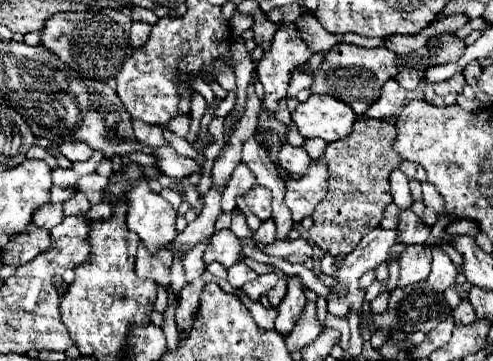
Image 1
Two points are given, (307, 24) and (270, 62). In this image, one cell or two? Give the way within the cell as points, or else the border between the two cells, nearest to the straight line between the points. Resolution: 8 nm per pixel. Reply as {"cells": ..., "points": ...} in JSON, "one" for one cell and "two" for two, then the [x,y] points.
{"cells":"two","points":[[295,24],[296,28],[299,30],[300,36],[304,39],[304,42],[306,42],[306,44],[309,46],[309,49],[313,53]]}

